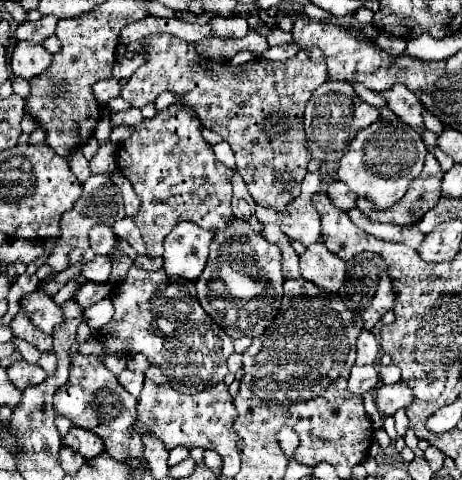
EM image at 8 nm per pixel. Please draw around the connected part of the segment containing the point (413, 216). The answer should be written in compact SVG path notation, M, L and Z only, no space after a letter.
M428 152L422 174L410 182L410 188L402 200L398 200L388 210L378 210L372 206L372 202L368 202L364 214L368 214L372 220L392 222L398 226L412 226L420 222L422 216L438 204L442 196L442 188L440 188L442 176L444 172L440 170L438 160L434 158L432 152Z

